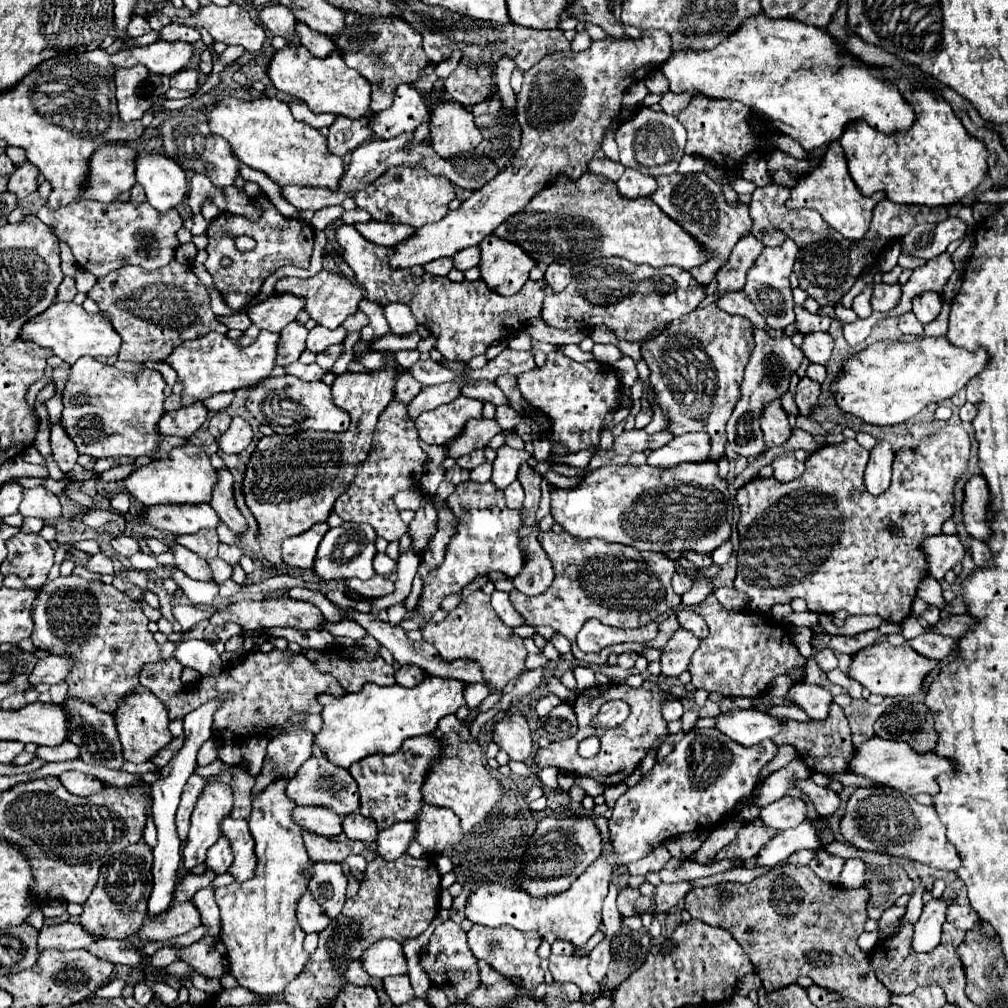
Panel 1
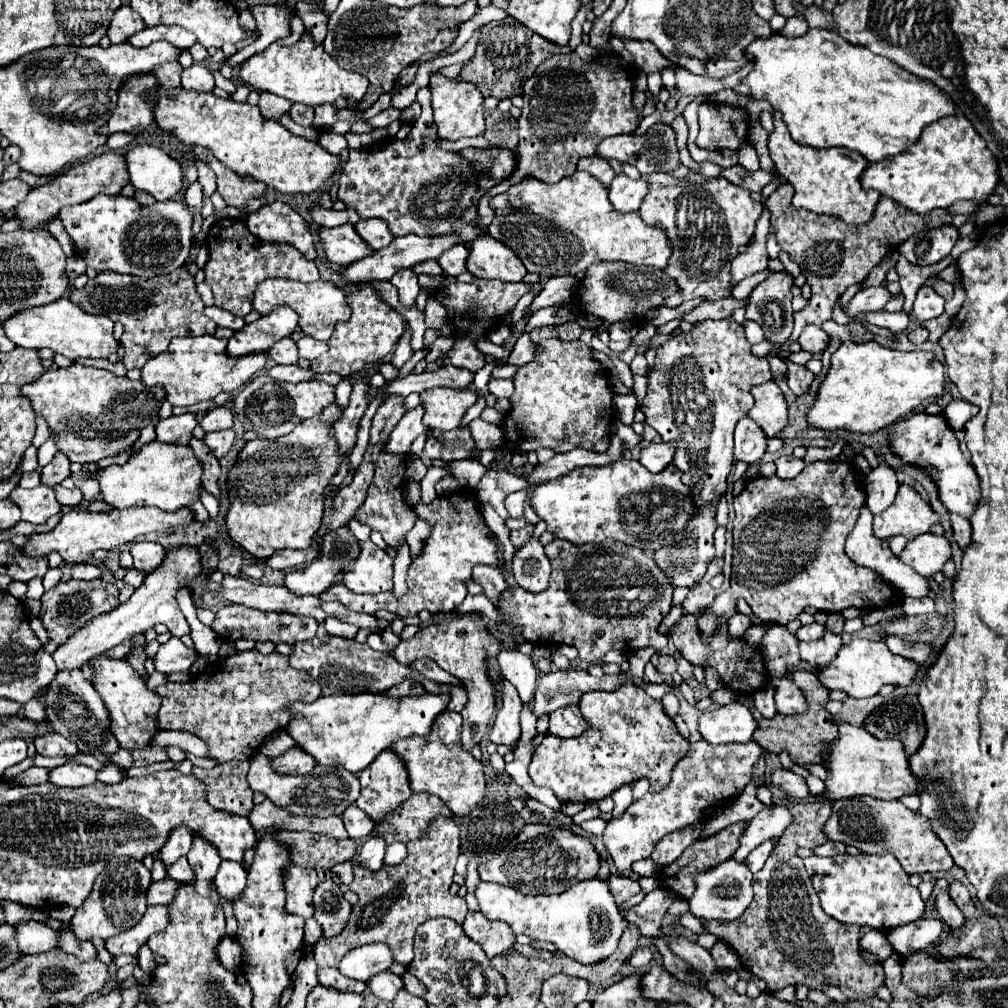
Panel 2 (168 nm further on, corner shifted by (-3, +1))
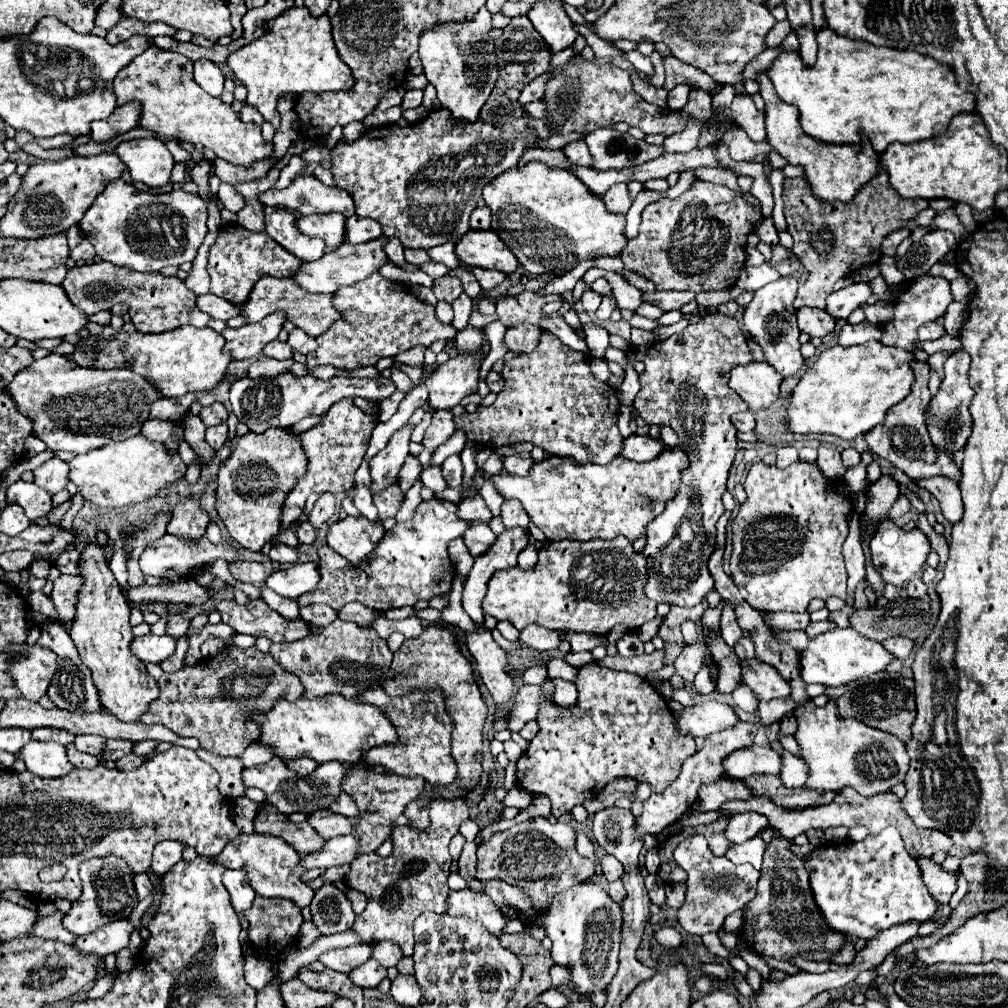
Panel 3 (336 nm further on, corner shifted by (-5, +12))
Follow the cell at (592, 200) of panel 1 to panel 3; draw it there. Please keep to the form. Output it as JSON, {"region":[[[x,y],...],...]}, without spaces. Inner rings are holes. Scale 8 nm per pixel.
{"region":[[[527,162],[523,168],[503,172],[493,184],[487,184],[483,200],[493,212],[491,228],[529,274],[551,272],[559,276],[583,260],[619,256],[629,244],[623,232],[625,214],[609,212],[603,196],[593,194],[573,172],[563,168]]]}

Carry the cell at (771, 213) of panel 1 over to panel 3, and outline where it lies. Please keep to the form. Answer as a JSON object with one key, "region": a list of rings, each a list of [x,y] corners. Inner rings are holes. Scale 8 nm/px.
{"region":[[[885,170],[865,184],[851,202],[823,202],[811,194],[805,178],[785,178],[783,182],[783,202],[787,230],[793,236],[793,252],[799,256],[801,264],[807,268],[809,278],[799,286],[795,308],[815,306],[825,308],[827,296],[833,292],[833,284],[857,272],[857,268],[877,264],[881,258],[881,242],[893,230],[901,230],[913,220],[921,208],[919,200],[907,200],[897,196],[897,192],[885,182]]]}

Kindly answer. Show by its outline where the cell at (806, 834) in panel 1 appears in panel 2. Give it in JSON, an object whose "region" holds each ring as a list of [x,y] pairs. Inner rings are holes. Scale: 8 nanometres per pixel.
{"region":[[[773,841],[761,843],[759,847],[755,847],[755,849],[747,855],[747,859],[745,859],[743,863],[749,867],[751,873],[757,873],[757,871],[765,865],[765,861],[767,861],[767,857],[769,857],[771,851],[773,851]]]}

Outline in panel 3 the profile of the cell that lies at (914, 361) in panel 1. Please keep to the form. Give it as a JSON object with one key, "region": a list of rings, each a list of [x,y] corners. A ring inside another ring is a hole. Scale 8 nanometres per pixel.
{"region":[[[869,340],[861,346],[831,346],[827,350],[823,350],[817,360],[805,370],[805,374],[801,376],[799,384],[795,386],[793,394],[791,394],[791,402],[787,408],[789,414],[789,428],[791,432],[797,434],[835,434],[843,440],[851,440],[859,434],[869,432],[871,428],[875,428],[877,424],[881,424],[881,420],[885,418],[885,412],[899,404],[913,386],[915,380],[915,372],[911,368],[911,362],[915,360],[915,356],[911,352],[905,352],[901,348],[889,348],[885,344],[881,344],[879,340]]]}

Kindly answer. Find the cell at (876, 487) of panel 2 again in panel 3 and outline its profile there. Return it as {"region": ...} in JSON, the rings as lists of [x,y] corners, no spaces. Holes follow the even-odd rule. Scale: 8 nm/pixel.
{"region":[[[881,476],[877,482],[873,482],[867,492],[867,508],[865,508],[867,520],[875,524],[885,520],[899,492],[901,492],[899,484],[893,480],[893,476]]]}

